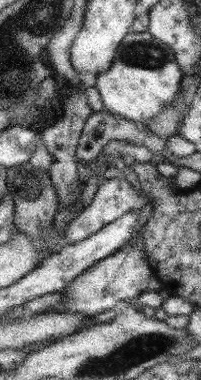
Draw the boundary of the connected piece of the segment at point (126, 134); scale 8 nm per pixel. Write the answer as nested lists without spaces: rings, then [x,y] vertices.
[[[103,109],[93,111],[92,115],[88,116],[76,148],[77,159],[81,163],[94,160],[103,153],[108,143],[120,140],[149,147],[155,155],[165,148],[166,143],[166,140],[156,137],[153,133],[143,131],[135,121]]]

